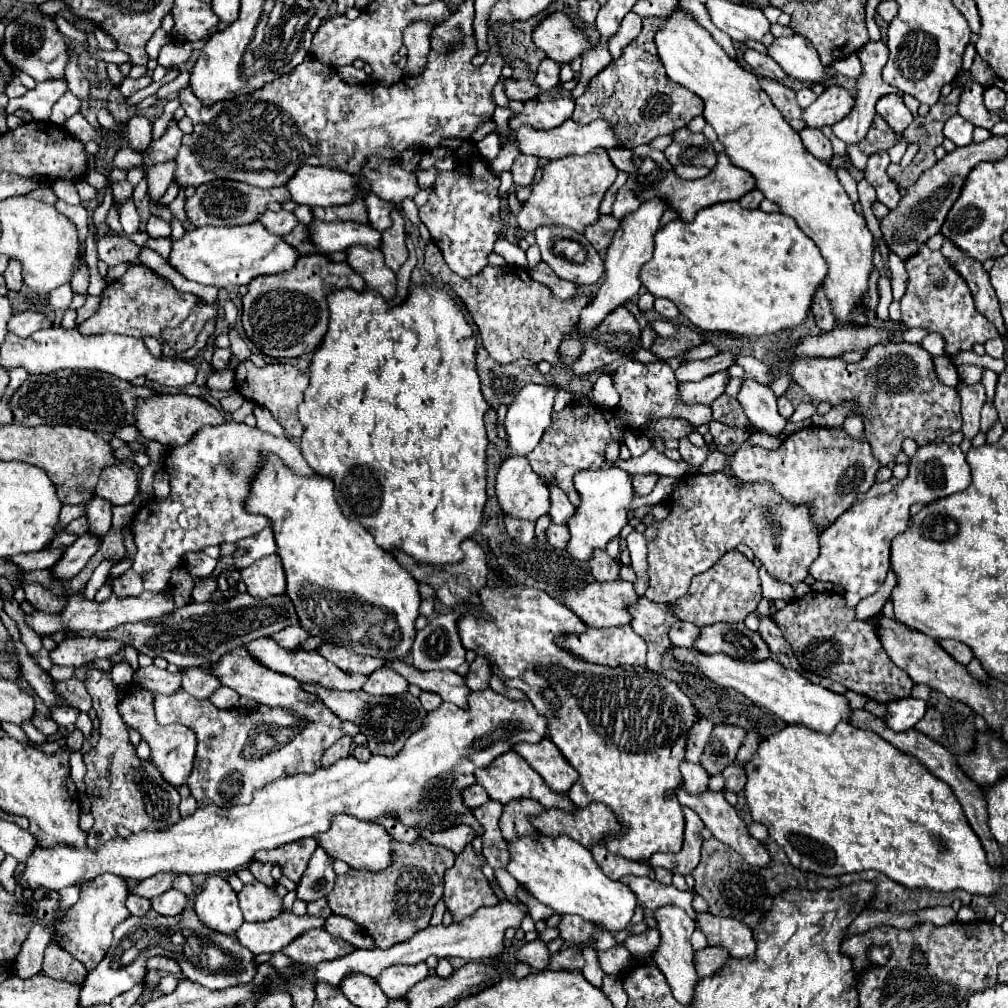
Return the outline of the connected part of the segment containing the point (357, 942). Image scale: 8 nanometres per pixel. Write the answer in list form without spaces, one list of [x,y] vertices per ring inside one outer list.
[[[328,917],[324,929],[330,935],[336,935],[348,943],[352,943],[354,947],[364,947],[364,949],[374,949],[376,943],[372,941],[372,937],[368,937],[368,933],[360,933],[360,925],[356,925],[354,921],[348,921],[346,917]]]

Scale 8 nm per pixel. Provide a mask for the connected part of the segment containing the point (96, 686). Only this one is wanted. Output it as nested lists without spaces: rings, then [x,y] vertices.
[[[94,669],[88,673],[84,681],[88,693],[92,695],[92,707],[100,717],[100,739],[98,745],[84,753],[86,763],[86,793],[92,801],[92,817],[94,825],[88,831],[88,847],[98,849],[104,841],[112,841],[118,837],[116,827],[122,825],[132,833],[140,831],[158,831],[168,829],[180,821],[180,795],[176,787],[164,781],[162,773],[152,765],[152,761],[144,761],[136,755],[136,747],[130,743],[128,727],[118,713],[118,687],[110,681],[108,673]]]

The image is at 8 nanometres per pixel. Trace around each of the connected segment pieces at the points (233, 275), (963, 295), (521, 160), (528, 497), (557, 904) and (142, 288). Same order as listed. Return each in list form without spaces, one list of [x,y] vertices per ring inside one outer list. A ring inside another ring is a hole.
[[[256,221],[240,227],[198,227],[180,241],[172,241],[168,263],[190,281],[226,289],[232,285],[246,285],[260,275],[276,275],[294,269],[298,257],[302,255],[296,247],[288,245],[282,237],[268,233],[268,229]]]
[[[922,245],[918,253],[904,261],[904,267],[908,273],[908,285],[904,297],[900,299],[902,323],[908,327],[926,327],[944,335],[948,355],[956,355],[962,349],[972,349],[974,343],[986,343],[994,337],[1000,337],[992,321],[978,313],[966,281],[960,277],[960,273],[956,273],[956,269],[940,251],[932,251]]]
[[[520,155],[512,165],[512,177],[516,185],[528,185],[534,179],[536,169],[540,167],[540,159],[532,155]]]
[[[508,457],[502,463],[496,475],[496,495],[498,495],[500,507],[504,509],[504,513],[514,519],[536,523],[542,515],[550,513],[550,489],[544,485],[538,473],[530,467],[526,457]]]
[[[542,835],[538,843],[528,837],[522,837],[520,841],[508,845],[512,857],[506,871],[518,883],[526,885],[528,891],[540,903],[552,907],[560,915],[566,913],[580,915],[584,921],[602,925],[610,933],[632,929],[630,923],[634,909],[638,905],[636,895],[622,881],[614,881],[608,875],[604,875],[604,871],[596,865],[592,853],[584,845],[572,841],[570,837],[550,839],[546,835]]]
[[[134,265],[130,267],[118,281],[112,281],[104,291],[102,291],[102,305],[100,309],[86,319],[84,323],[80,323],[78,331],[82,335],[94,335],[94,333],[118,333],[118,335],[128,335],[128,337],[136,337],[136,339],[144,339],[144,337],[154,337],[162,343],[164,347],[164,357],[178,357],[178,359],[192,359],[196,355],[198,349],[202,349],[208,341],[208,337],[214,333],[216,329],[216,319],[206,321],[206,325],[202,327],[202,331],[198,333],[198,341],[192,349],[176,353],[174,349],[168,347],[166,341],[162,341],[160,331],[164,327],[176,327],[180,325],[184,319],[188,319],[188,315],[192,313],[192,309],[196,309],[198,297],[192,293],[182,293],[178,289],[174,289],[174,285],[158,275],[156,271],[152,271],[148,265]]]

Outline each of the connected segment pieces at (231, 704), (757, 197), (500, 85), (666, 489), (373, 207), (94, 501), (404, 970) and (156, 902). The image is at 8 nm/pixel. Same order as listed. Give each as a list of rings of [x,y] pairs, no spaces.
[[[220,687],[212,697],[210,701],[214,705],[218,705],[220,709],[234,709],[234,707],[240,707],[240,695],[228,687]]]
[[[752,189],[750,193],[746,193],[738,203],[742,205],[742,207],[748,207],[748,209],[756,209],[758,205],[760,205],[760,201],[764,199],[764,195],[758,191],[758,189]]]
[[[502,76],[492,91],[492,96],[496,105],[501,107],[506,107],[509,105],[509,99],[504,93],[504,79],[505,78]]]
[[[661,476],[649,495],[634,498],[629,510],[636,510],[646,504],[657,504],[665,500],[675,490],[678,482],[677,478]]]
[[[370,193],[366,199],[364,199],[366,207],[368,207],[368,219],[370,219],[370,225],[378,231],[384,231],[392,225],[392,209],[398,209],[396,203],[388,203],[380,197],[376,197],[374,193]]]
[[[92,497],[84,503],[84,517],[88,519],[88,533],[104,539],[112,529],[112,505],[102,497]]]
[[[426,963],[418,965],[394,965],[388,967],[380,977],[376,977],[378,985],[390,999],[402,999],[412,985],[428,977],[428,967]]]
[[[170,889],[164,895],[152,899],[152,909],[160,915],[176,915],[176,913],[184,911],[186,901],[188,901],[188,897],[182,891]]]

